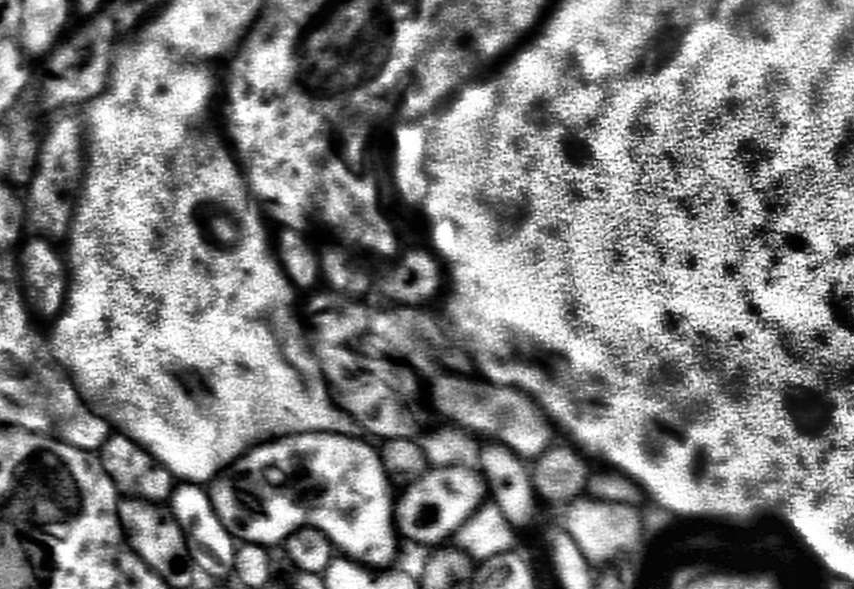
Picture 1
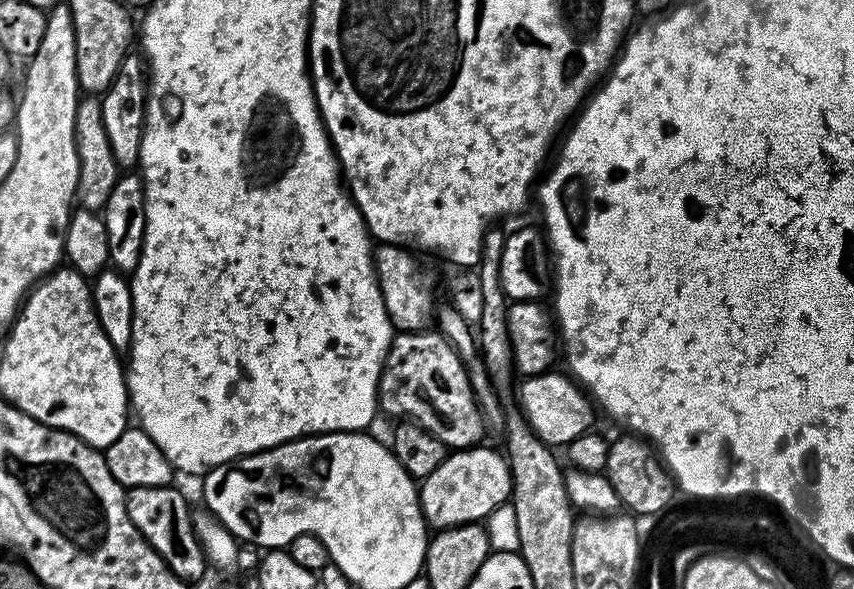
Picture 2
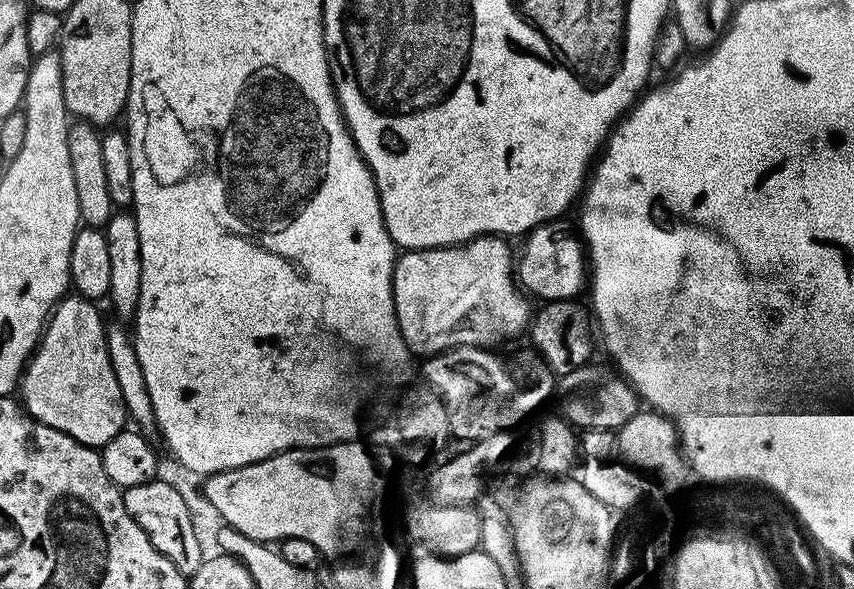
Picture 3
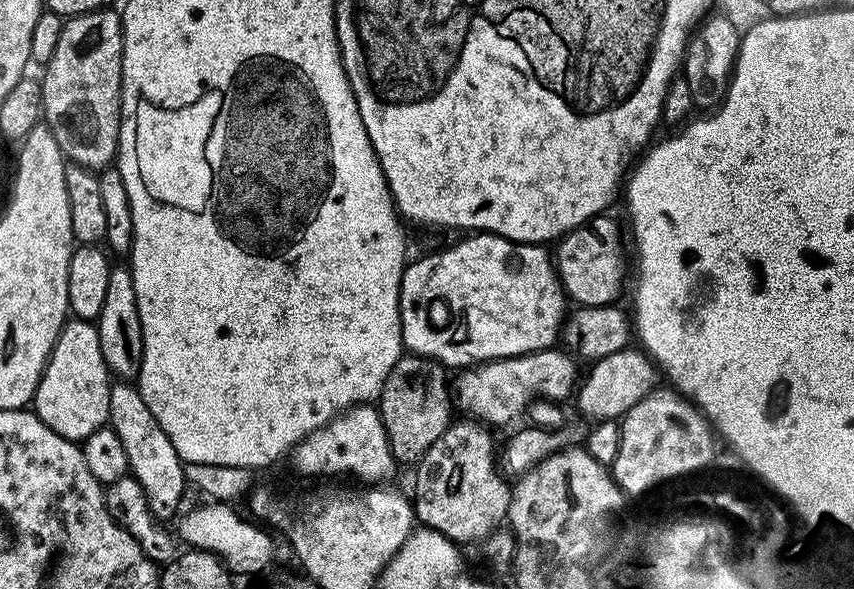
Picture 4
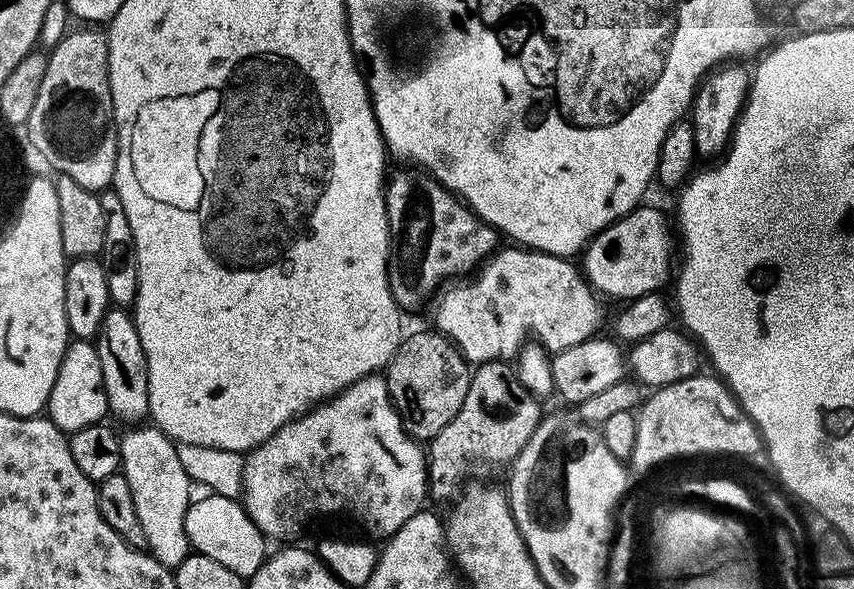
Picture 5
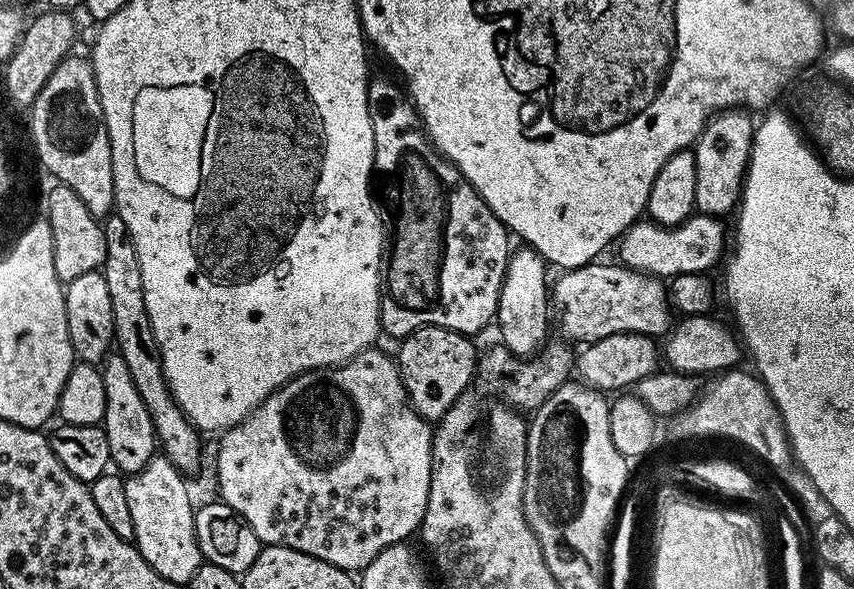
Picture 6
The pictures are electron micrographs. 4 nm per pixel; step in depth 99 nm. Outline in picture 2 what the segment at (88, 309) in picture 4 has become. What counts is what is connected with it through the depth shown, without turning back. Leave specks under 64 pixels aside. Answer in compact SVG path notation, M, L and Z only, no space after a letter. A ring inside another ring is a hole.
M84 99L77 103L74 122L74 138L78 154L76 200L79 207L68 217L68 228L64 231L64 256L74 271L80 272L85 278L95 278L110 264L108 258L110 242L106 238L106 226L100 211L106 206L106 202L110 202L110 194L114 194L114 186L122 179L122 170L114 162L114 150L110 150L110 138L106 136L100 100Z

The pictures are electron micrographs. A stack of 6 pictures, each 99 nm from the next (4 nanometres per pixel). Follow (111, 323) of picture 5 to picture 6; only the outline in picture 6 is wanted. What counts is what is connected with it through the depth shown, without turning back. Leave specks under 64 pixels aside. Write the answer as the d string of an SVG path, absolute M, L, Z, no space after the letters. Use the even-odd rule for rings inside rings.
M119 354L111 356L109 355L103 361L100 368L102 386L108 392L106 394L106 410L104 411L102 427L106 434L106 442L110 442L112 464L121 473L131 474L142 470L142 466L146 466L146 462L157 455L156 427L150 418L147 407L145 407L145 397L135 392L138 377L132 373L133 365Z

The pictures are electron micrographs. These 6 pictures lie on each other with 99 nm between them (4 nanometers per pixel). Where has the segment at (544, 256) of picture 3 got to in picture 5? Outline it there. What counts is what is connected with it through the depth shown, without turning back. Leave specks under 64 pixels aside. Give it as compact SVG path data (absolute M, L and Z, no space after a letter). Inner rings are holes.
M637 206L633 212L627 212L622 219L606 226L582 249L582 275L588 287L601 297L609 296L619 302L637 300L651 292L661 291L665 287L663 284L667 280L669 283L673 275L673 225L670 220L668 225L667 218L658 209L644 207Z

